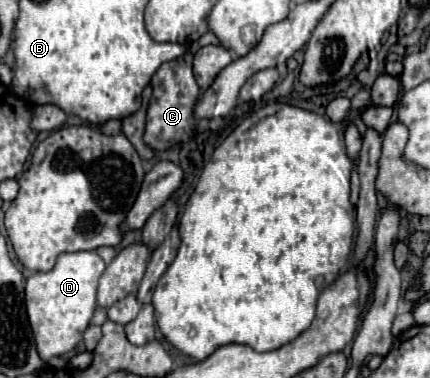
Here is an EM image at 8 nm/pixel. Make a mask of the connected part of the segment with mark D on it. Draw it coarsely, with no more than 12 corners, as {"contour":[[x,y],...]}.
{"contour":[[61,254],[25,308],[45,362],[69,354],[97,308],[105,262]]}

